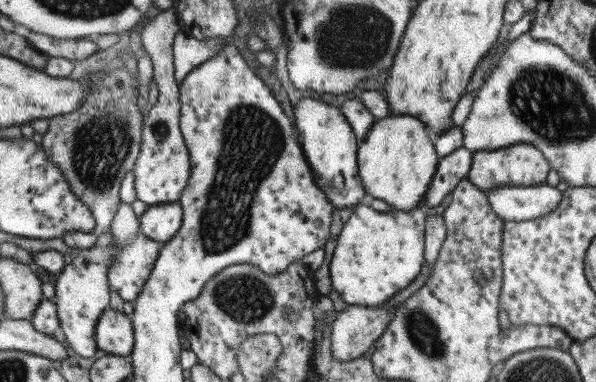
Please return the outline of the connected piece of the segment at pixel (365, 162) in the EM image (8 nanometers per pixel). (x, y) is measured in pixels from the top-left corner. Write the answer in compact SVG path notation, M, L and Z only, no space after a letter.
M410 115L390 116L375 122L359 147L359 175L367 194L391 204L396 210L422 207L442 159L426 126Z

